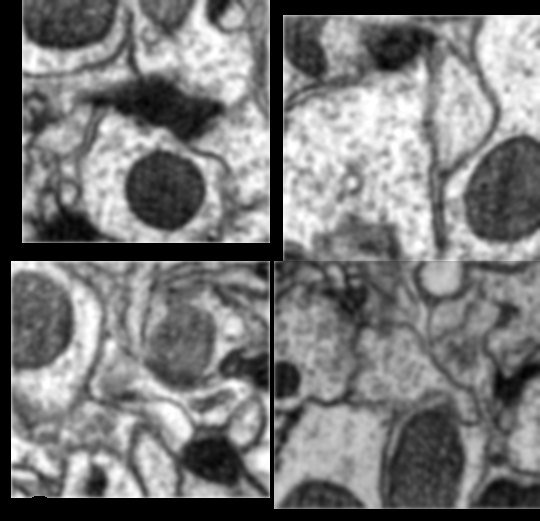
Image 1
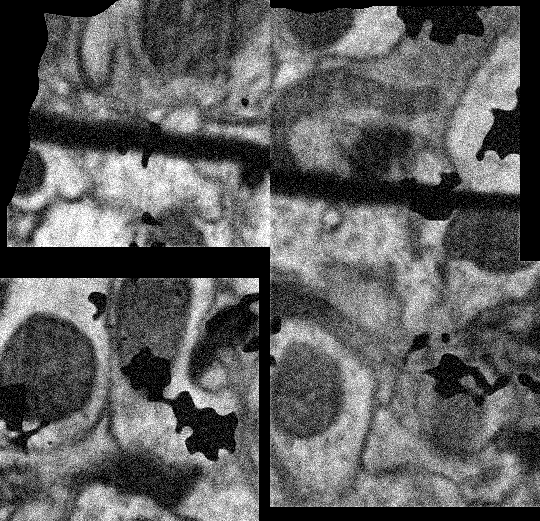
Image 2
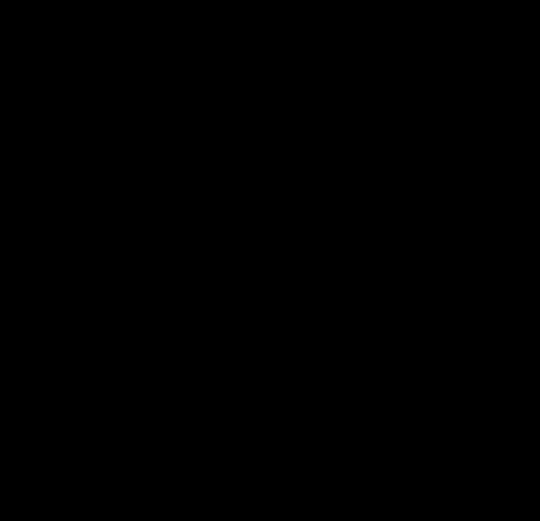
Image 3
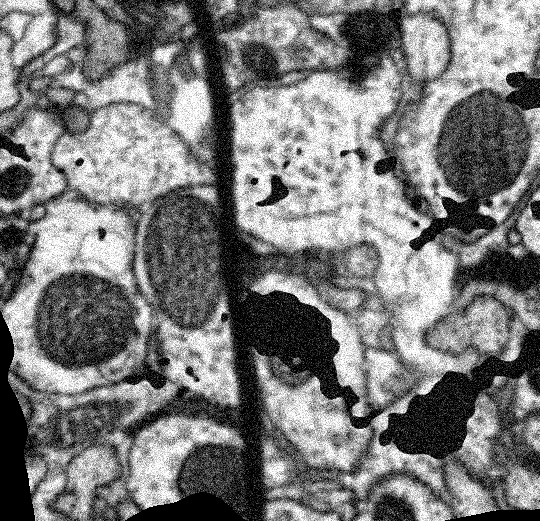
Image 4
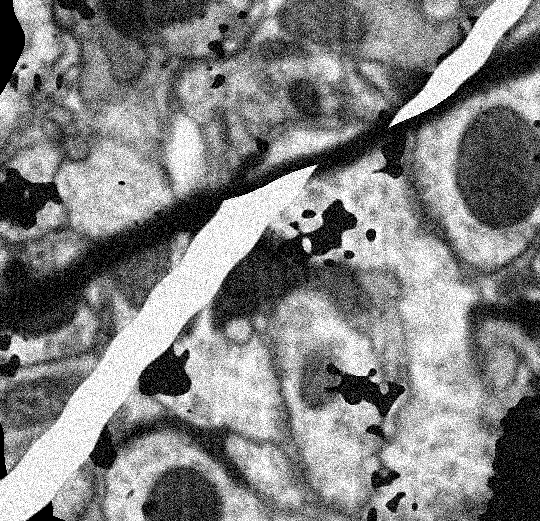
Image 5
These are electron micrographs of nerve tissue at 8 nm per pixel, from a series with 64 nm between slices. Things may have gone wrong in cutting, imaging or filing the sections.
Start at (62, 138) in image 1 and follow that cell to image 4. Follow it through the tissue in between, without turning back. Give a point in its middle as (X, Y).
(93, 469)

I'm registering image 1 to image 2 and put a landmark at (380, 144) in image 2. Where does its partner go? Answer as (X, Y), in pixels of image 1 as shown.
(407, 45)

